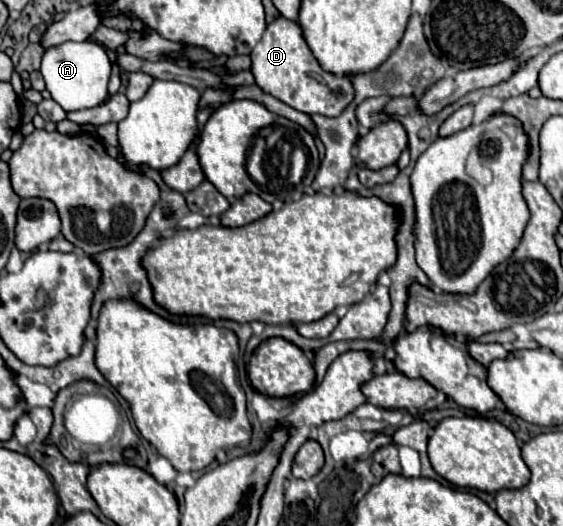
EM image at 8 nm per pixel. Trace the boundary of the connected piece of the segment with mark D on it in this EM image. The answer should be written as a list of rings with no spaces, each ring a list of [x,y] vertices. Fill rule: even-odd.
[[[278,17],[276,21],[272,21],[254,51],[250,53],[250,59],[256,85],[264,93],[280,99],[296,111],[308,115],[320,113],[326,117],[338,117],[354,101],[356,91],[352,85],[352,77],[324,71],[312,55],[304,39],[302,27],[296,21],[290,21],[286,17]]]

